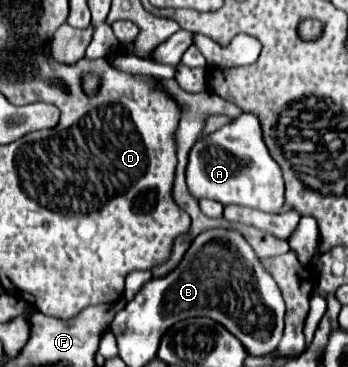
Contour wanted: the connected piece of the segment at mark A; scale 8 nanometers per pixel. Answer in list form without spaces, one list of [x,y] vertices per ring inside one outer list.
[[[241,114],[205,140],[197,140],[189,154],[187,186],[197,198],[211,198],[227,204],[241,204],[263,212],[277,212],[283,206],[283,172],[271,158],[257,116]]]

